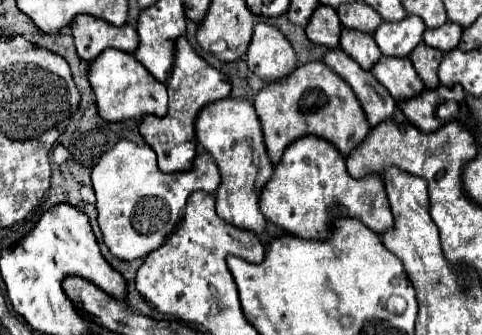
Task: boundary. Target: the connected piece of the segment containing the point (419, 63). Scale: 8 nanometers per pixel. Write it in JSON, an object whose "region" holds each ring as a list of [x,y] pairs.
{"region":[[[424,41],[418,43],[418,47],[414,47],[410,53],[414,69],[428,89],[434,89],[434,85],[438,85],[438,65],[442,57],[444,53],[440,49],[430,49],[428,45],[424,45]]]}

